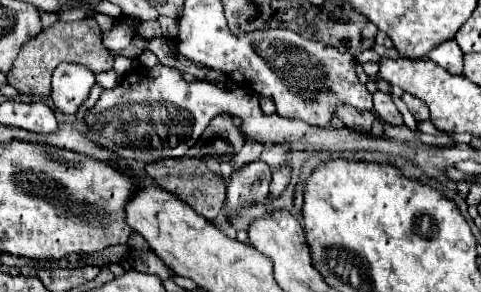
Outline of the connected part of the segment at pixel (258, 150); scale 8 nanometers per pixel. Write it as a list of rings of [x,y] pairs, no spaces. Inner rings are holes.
[[[248,138],[248,140],[244,142],[244,146],[242,146],[242,150],[234,156],[236,168],[240,168],[240,166],[244,166],[244,164],[248,164],[248,162],[258,160],[260,154],[262,154],[262,150],[264,150],[264,144],[262,144],[262,142],[250,142],[250,138]]]

